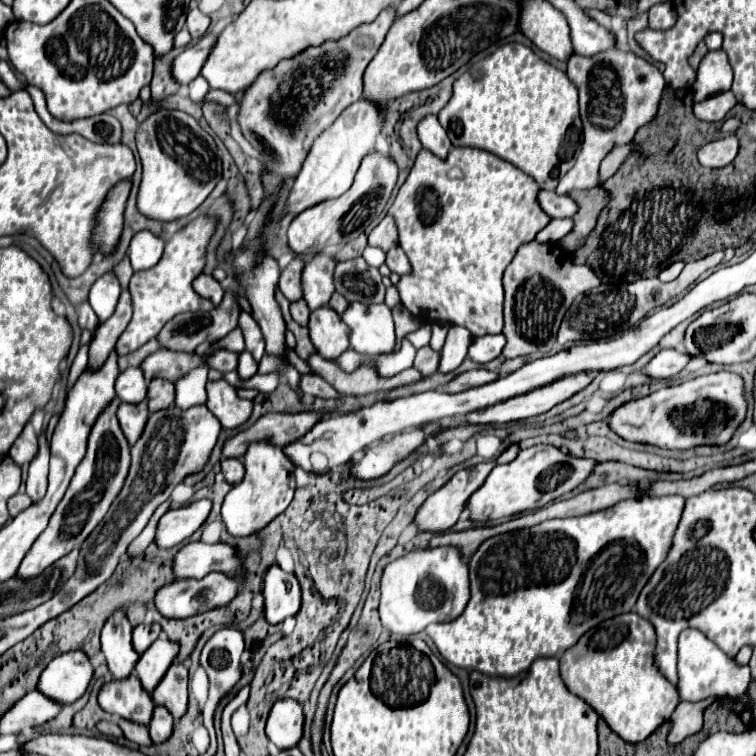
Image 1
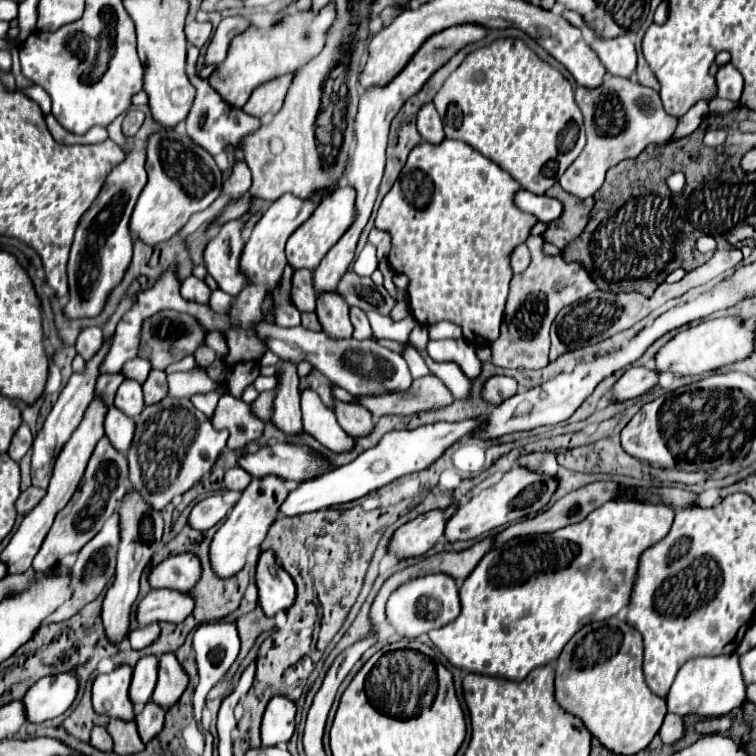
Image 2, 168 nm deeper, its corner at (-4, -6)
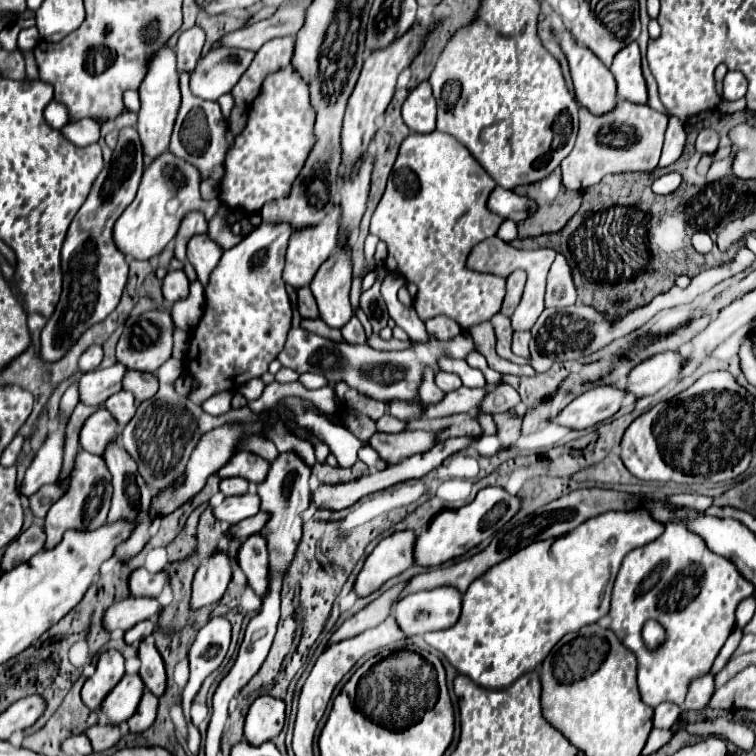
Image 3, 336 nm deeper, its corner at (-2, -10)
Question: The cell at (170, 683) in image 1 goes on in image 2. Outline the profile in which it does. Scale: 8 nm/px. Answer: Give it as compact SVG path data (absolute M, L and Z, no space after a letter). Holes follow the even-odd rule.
M162 655L158 685L154 689L152 701L164 709L170 709L180 701L186 687L188 687L188 673L184 671L184 667L178 663L174 655Z

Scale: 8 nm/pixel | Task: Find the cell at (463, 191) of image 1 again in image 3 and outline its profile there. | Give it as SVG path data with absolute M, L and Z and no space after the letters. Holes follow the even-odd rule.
M410 133L398 151L386 191L372 215L370 233L388 245L386 269L418 285L414 309L418 317L448 315L468 329L500 311L506 281L466 269L466 257L482 239L494 237L502 219L486 211L486 195L496 187L490 175L452 135Z

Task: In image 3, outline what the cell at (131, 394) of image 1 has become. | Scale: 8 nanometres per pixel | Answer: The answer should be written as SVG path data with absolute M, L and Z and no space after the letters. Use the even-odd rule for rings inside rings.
M118 391L114 397L108 397L104 407L112 413L112 417L118 421L118 427L122 429L134 417L136 399L134 395L130 395L130 391Z

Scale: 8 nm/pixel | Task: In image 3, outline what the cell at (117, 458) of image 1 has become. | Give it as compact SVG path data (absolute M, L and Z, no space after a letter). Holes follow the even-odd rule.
M78 451L74 461L74 471L70 473L66 493L50 507L44 529L48 535L46 549L52 549L68 529L94 529L106 523L110 509L110 473L106 471L106 463L98 455L90 455L88 451Z

